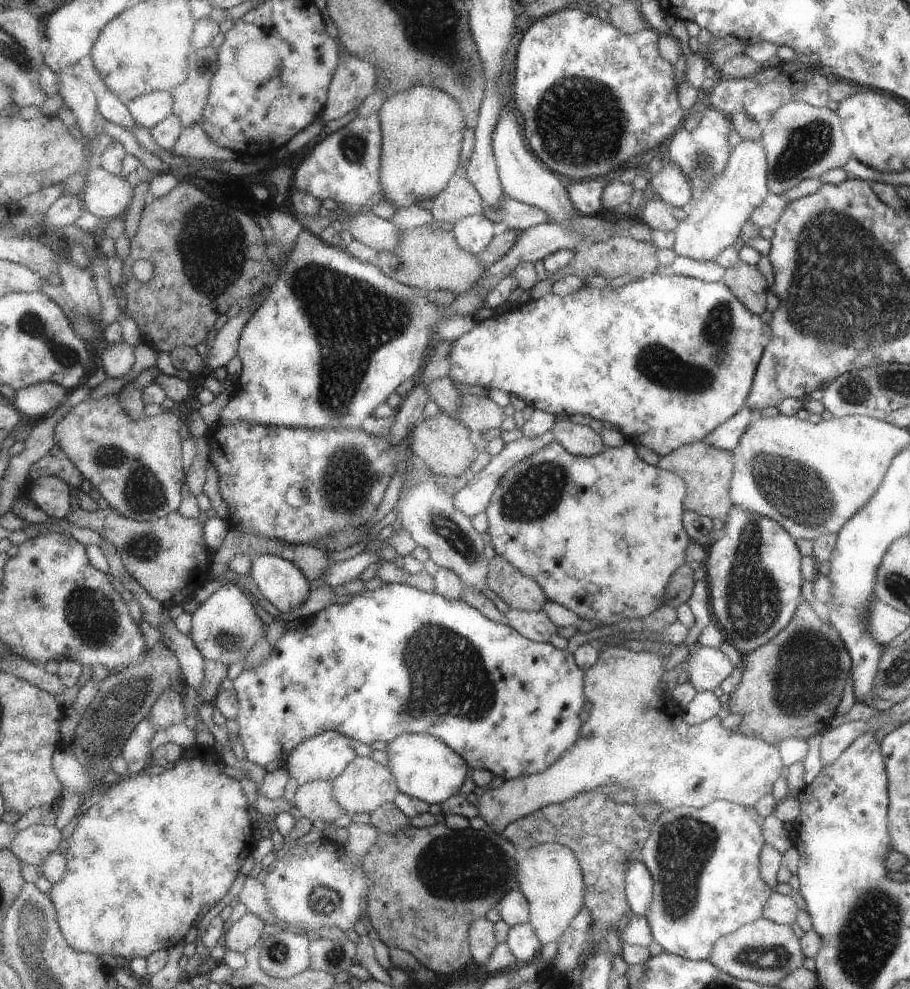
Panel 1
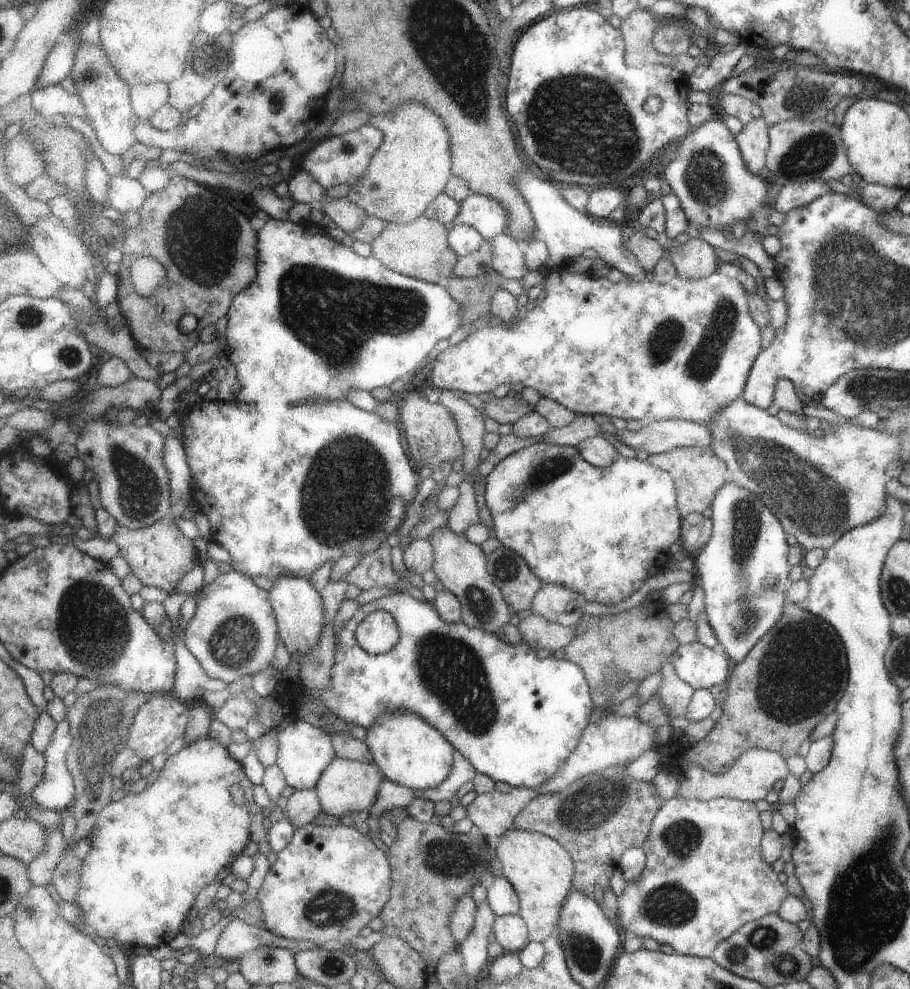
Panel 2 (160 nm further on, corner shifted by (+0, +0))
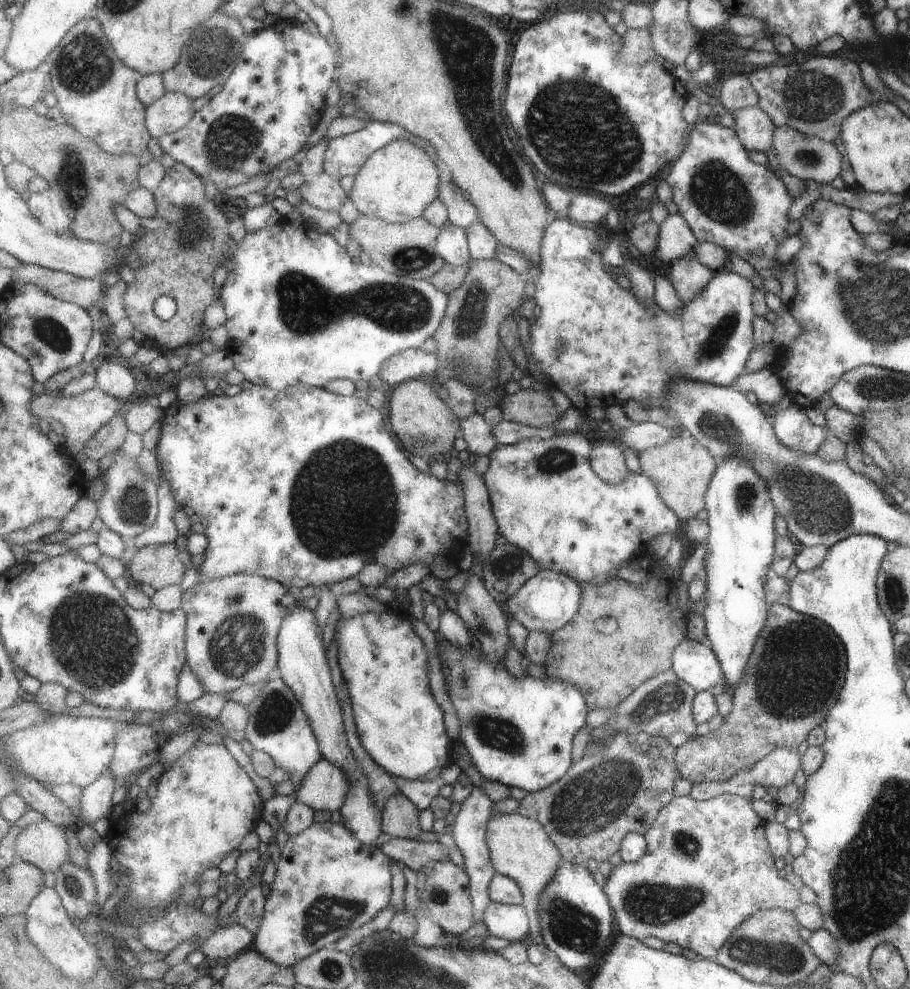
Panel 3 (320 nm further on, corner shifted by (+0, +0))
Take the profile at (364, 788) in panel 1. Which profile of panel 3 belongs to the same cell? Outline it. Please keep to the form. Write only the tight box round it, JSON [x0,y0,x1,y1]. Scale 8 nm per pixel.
[296,758,352,812]

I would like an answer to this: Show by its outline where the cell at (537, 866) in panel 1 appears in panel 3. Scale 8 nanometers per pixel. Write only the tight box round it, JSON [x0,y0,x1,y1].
[487,810,562,951]

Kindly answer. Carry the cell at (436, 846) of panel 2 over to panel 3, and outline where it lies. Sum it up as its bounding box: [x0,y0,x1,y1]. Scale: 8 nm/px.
[383,791,423,839]

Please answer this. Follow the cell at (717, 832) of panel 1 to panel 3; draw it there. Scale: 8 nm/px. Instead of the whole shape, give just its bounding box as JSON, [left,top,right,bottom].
[604,793,801,959]

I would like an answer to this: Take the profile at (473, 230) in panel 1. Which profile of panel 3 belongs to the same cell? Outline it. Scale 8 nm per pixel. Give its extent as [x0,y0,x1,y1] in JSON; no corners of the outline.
[435,224,473,266]

